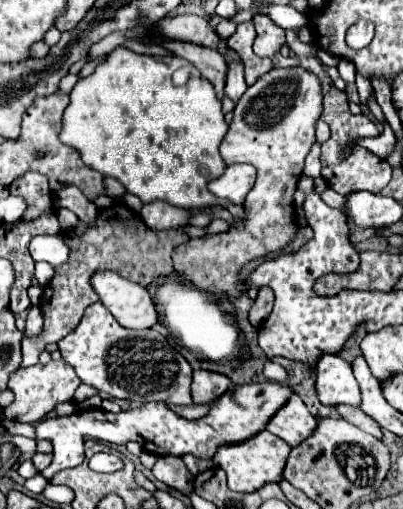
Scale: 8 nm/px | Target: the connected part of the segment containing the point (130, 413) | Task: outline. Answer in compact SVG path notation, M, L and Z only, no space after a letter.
M266 381L264 383L242 384L234 386L226 394L222 394L216 404L210 408L210 412L200 420L184 420L176 416L172 410L168 410L162 402L150 402L134 410L126 410L120 414L108 414L104 410L84 410L80 414L72 416L58 416L38 422L36 434L38 440L50 440L54 446L54 458L52 464L42 472L46 480L50 480L56 472L74 468L80 465L85 458L84 443L86 438L110 442L110 444L126 444L130 440L138 442L146 452L150 454L172 454L172 456L184 456L194 454L196 458L212 458L216 454L216 448L222 444L240 444L250 440L250 436L256 436L262 432L268 424L268 420L290 400L292 389L288 386Z

